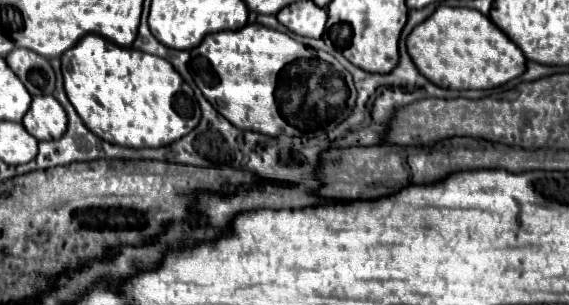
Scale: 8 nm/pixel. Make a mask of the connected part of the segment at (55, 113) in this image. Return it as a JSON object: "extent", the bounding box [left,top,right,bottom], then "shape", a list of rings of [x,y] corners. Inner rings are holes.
{"extent":[22,96,66,140],"shape":[[[34,96],[22,124],[36,140],[56,140],[66,130],[66,112],[54,96]]]}

